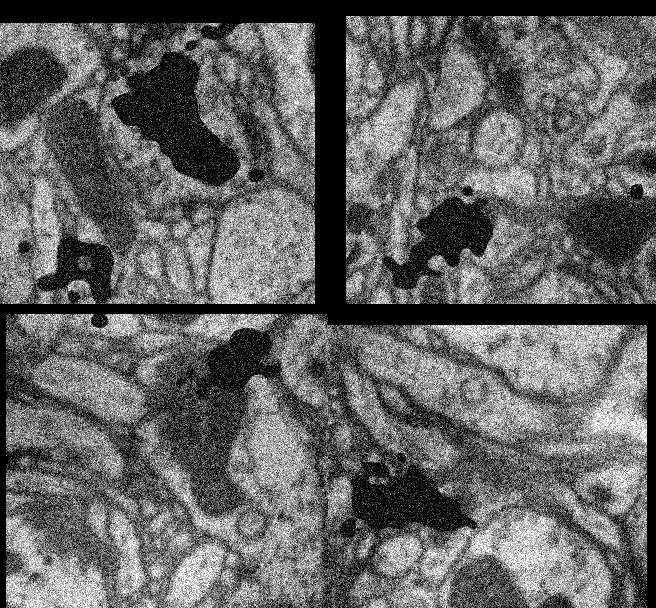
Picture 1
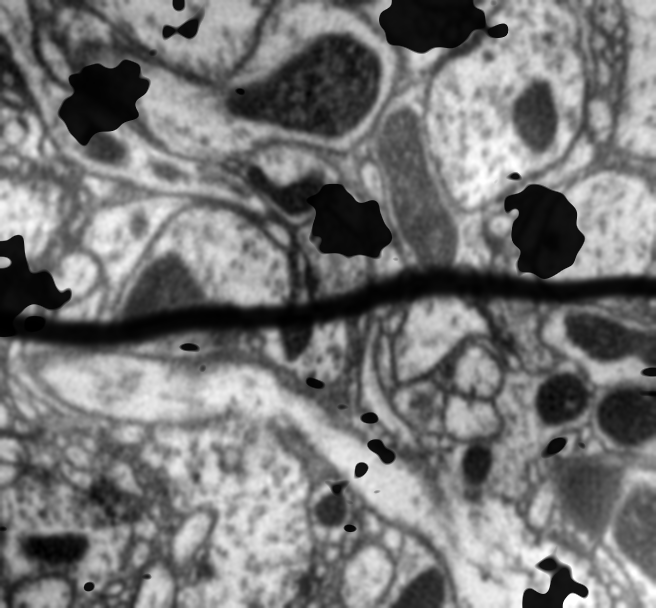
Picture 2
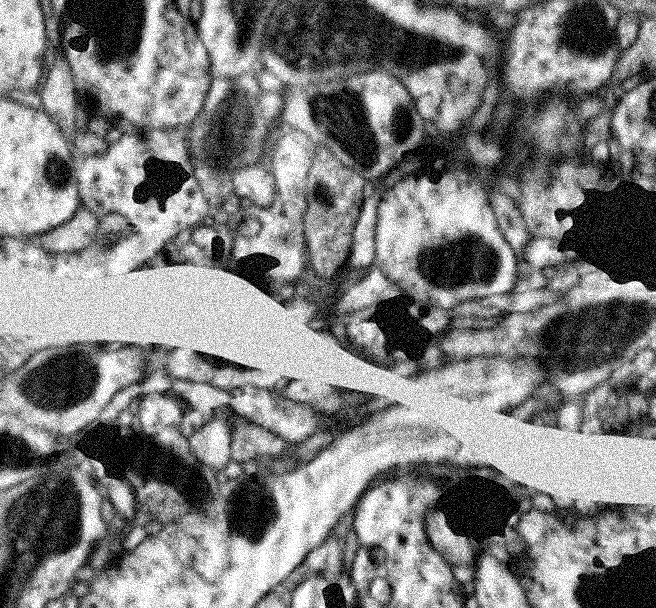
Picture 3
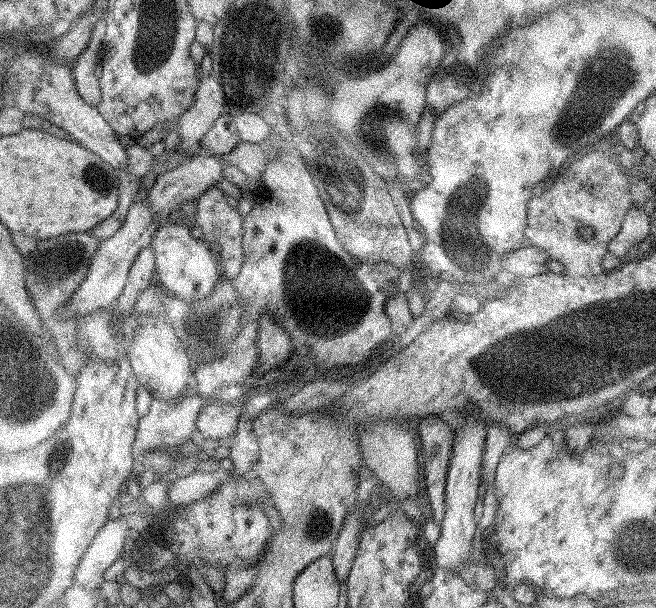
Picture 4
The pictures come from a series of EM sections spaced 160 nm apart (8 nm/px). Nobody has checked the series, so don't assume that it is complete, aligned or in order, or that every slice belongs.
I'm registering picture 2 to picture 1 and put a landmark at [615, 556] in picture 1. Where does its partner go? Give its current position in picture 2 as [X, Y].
[301, 263]

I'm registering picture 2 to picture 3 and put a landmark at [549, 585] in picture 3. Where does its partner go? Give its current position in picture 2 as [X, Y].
[120, 540]

